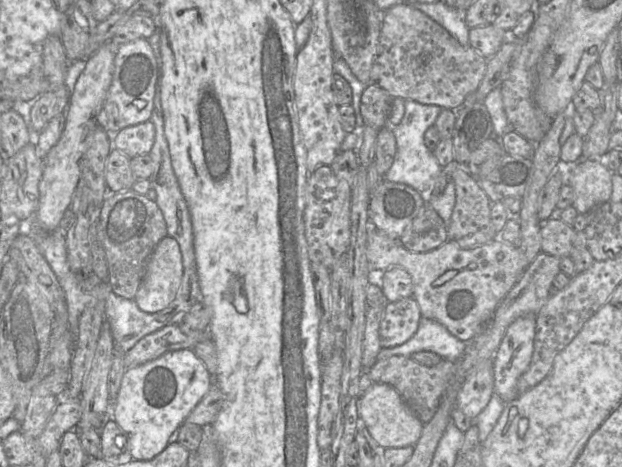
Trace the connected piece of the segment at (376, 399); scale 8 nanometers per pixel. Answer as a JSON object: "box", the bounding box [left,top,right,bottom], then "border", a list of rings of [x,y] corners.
{"box":[358,382,424,448],"border":[[[374,382],[358,399],[361,424],[382,448],[406,447],[419,440],[424,423],[410,409],[399,392],[385,383]]]}

